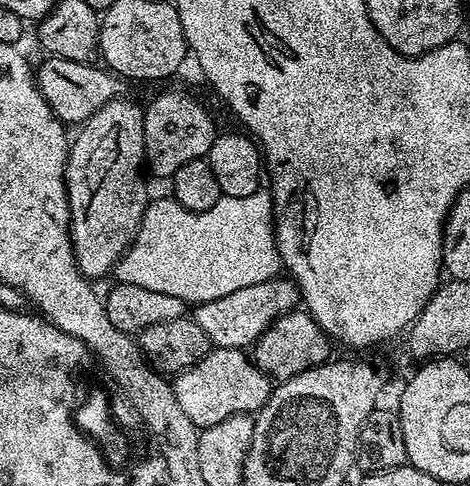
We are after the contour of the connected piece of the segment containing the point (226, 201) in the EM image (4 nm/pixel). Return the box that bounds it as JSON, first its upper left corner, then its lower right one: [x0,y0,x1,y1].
[115,189,283,305]

